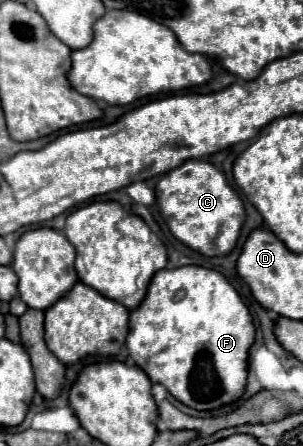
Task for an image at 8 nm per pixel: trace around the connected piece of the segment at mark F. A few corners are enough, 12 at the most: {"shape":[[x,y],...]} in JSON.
{"shape":[[218,271],[154,273],[134,363],[188,407],[244,393],[256,329]]}

